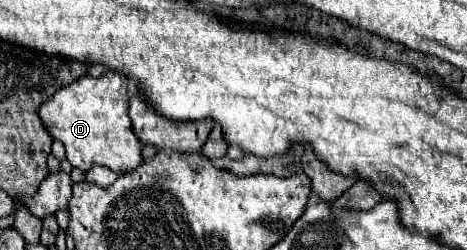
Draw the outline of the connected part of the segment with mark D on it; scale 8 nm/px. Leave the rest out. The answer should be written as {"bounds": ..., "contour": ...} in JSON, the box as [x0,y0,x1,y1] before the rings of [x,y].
{"bounds":[40,72,142,172],"contour":[[[104,72],[102,76],[84,76],[78,82],[62,88],[56,92],[42,108],[40,118],[48,132],[54,136],[54,140],[60,140],[66,146],[66,158],[74,168],[90,170],[94,164],[106,166],[112,172],[128,172],[132,168],[138,168],[142,162],[142,142],[132,130],[132,122],[128,118],[128,84],[130,80],[120,72]]]}

